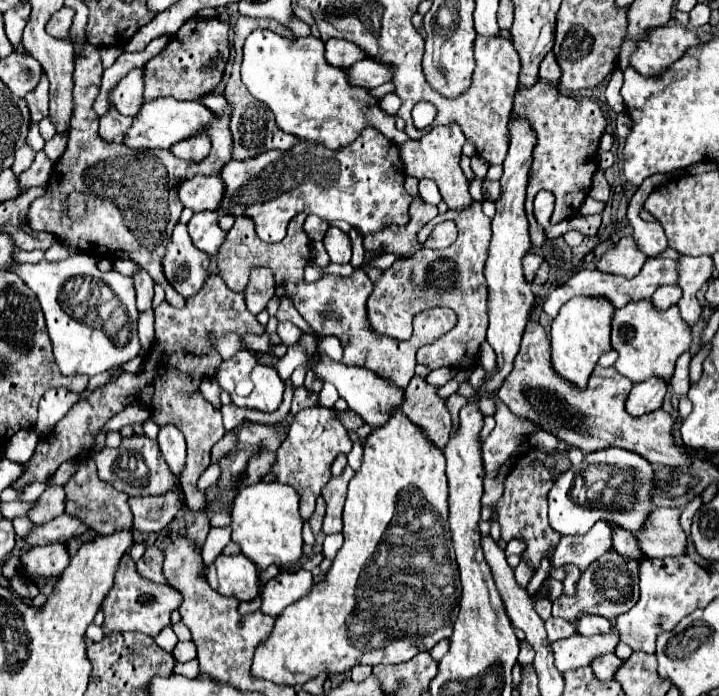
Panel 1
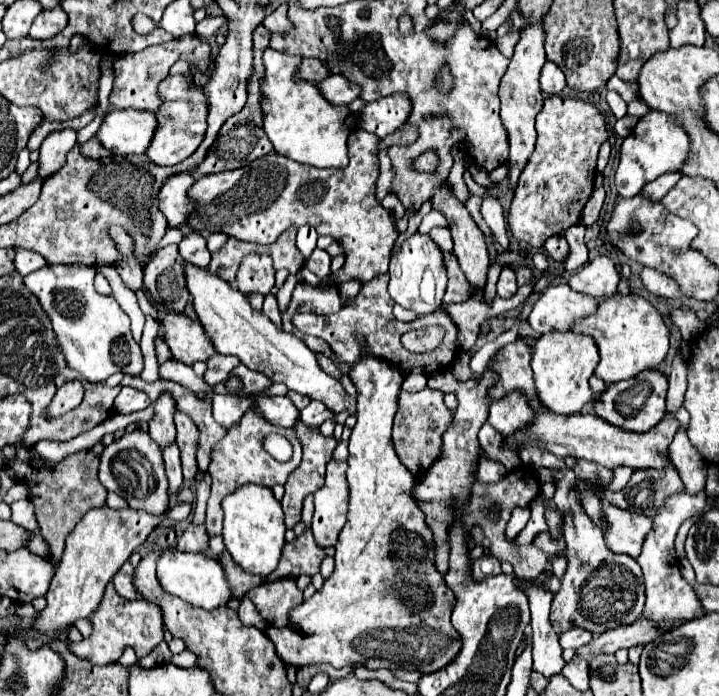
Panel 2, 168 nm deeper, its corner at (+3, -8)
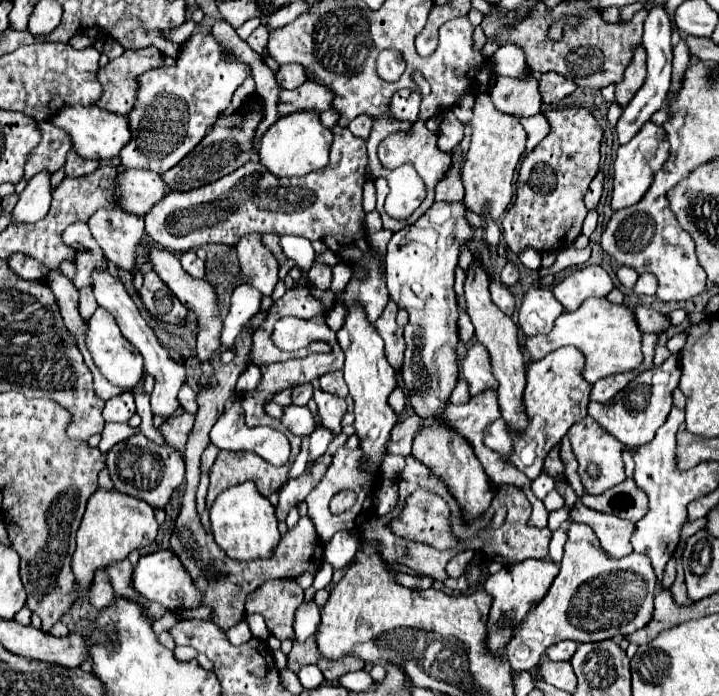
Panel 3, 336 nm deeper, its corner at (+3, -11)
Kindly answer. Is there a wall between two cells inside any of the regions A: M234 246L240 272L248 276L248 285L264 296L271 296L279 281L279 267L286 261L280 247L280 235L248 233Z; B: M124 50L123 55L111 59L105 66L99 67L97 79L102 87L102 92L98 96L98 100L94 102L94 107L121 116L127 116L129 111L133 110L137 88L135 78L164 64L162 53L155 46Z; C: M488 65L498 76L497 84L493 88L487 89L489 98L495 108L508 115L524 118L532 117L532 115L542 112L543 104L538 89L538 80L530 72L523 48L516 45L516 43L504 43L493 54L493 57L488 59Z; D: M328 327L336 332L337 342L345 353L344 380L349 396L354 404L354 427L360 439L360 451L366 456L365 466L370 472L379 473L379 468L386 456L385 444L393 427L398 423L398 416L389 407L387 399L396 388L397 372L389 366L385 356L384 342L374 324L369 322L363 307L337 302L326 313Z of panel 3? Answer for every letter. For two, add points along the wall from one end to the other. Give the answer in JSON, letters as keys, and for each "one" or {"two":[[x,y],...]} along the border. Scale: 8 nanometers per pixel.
{"A":{"two":[[262,234],[262,242],[280,264]]},"B":"one","C":{"two":[[530,73],[516,78],[498,76]]},"D":{"two":[[345,304],[346,315],[337,332]]}}

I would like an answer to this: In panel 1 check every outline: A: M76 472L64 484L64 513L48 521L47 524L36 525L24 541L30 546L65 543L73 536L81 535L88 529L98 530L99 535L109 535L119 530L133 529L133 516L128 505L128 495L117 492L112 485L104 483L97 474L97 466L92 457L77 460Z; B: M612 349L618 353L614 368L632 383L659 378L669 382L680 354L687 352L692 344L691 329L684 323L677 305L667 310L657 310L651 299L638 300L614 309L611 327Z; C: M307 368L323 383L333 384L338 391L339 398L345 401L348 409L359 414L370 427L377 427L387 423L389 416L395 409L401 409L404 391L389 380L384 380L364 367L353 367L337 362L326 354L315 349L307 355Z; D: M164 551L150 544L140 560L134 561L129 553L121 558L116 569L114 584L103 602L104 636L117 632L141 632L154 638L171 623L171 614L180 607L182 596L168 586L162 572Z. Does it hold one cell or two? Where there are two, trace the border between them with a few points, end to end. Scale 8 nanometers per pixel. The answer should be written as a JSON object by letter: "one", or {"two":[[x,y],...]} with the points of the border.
{"A":{"two":[[64,513],[73,515],[88,528]]},"B":"one","C":"one","D":{"two":[[135,561],[135,569],[146,579],[156,583],[166,583]]}}

